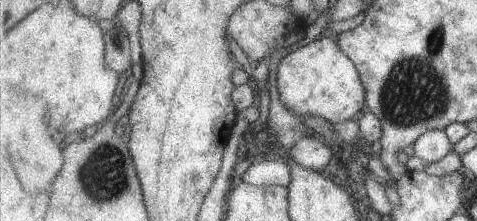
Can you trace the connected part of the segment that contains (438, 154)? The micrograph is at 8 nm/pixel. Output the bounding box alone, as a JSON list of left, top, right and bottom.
[410,129,453,163]

